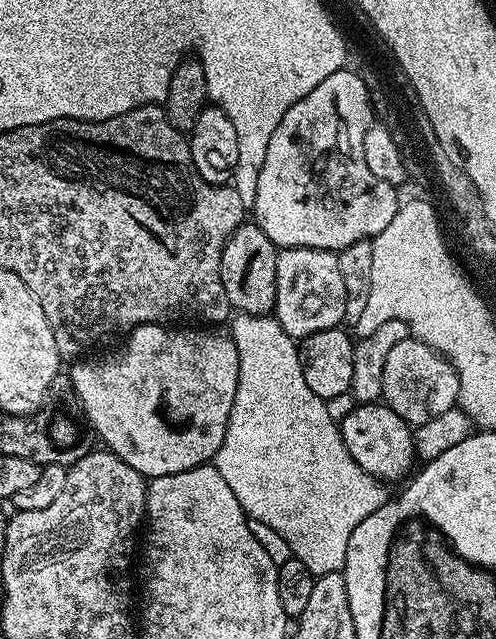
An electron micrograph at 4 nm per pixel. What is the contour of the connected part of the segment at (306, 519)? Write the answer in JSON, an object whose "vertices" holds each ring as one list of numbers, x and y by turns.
{"vertices":[[236,312,230,318,229,332,232,339,235,340,237,355,239,356,237,395,233,395,233,411,229,411,229,423,225,427,225,439,221,443,221,447,215,452,214,467,221,475,221,479,225,479,225,483,229,483,233,495,237,495,237,503,241,503,241,507,248,518,255,523,260,521,265,528,272,529,291,548,290,556,300,560,301,563,305,563,305,567,309,569,314,578,330,573,342,573,345,567,345,555,349,551,349,535,353,535,353,531,357,527,357,523,361,523,361,519,369,519,369,515,373,515,373,511,380,509,389,500,388,486,378,477,369,475,369,471,365,471,357,463,357,459,353,459,353,455,349,455,349,451,345,447,340,422,336,418,334,421,330,411,327,410,330,409,328,402,321,400,317,395,313,395,313,391,309,391,309,383,305,383,303,364,299,358,300,346,297,344,296,338,288,335,279,326,279,321,274,315,262,317,261,315]]}

